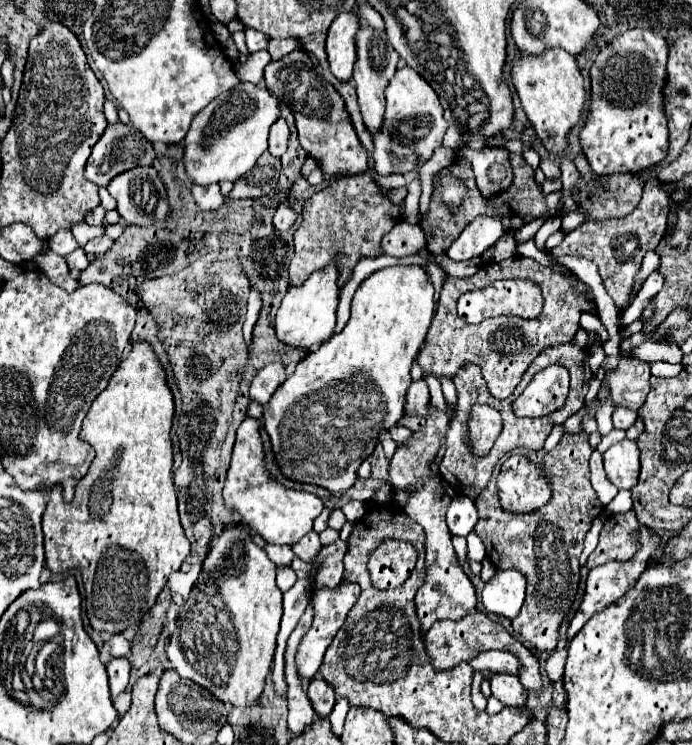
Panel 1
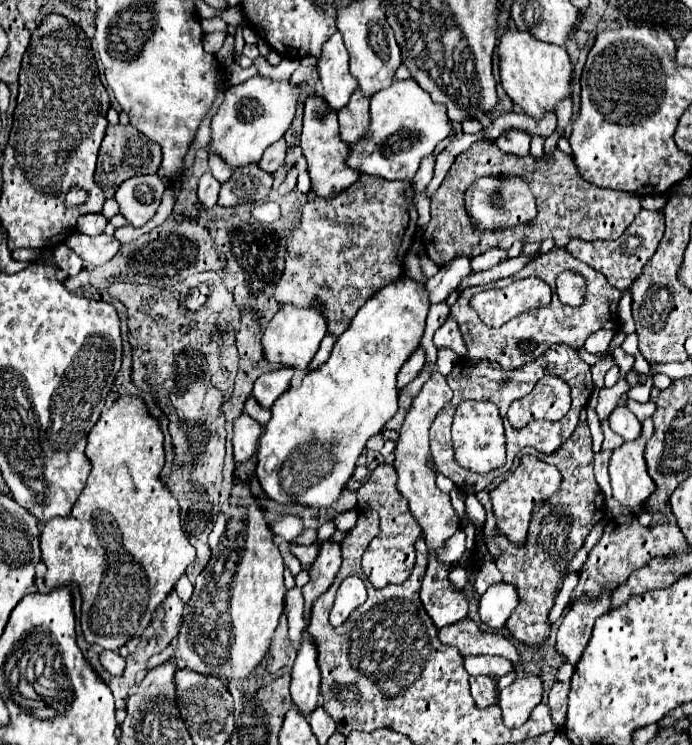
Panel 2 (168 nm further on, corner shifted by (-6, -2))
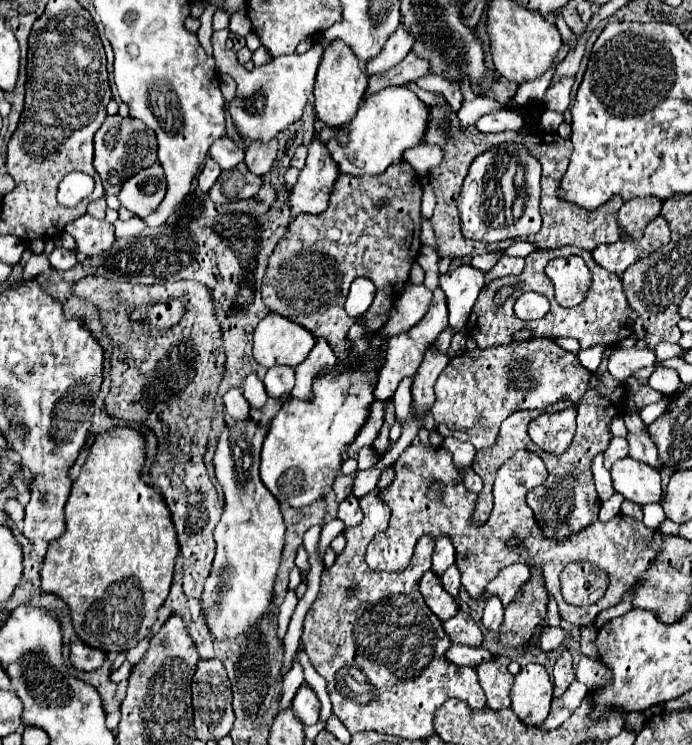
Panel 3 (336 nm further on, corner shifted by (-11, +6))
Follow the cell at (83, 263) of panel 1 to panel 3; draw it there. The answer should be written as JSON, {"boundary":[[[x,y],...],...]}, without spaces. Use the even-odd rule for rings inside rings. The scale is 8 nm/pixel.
{"boundary":[[[56,246],[50,254],[48,254],[48,262],[54,270],[70,270],[76,264],[76,254],[70,250],[64,250],[60,246]]]}

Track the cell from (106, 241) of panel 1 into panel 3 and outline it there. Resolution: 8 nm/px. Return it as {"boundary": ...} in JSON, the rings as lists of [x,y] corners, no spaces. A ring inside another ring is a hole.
{"boundary":[[[88,214],[68,222],[64,232],[68,232],[76,240],[78,252],[84,256],[100,254],[108,250],[114,242],[114,226],[106,220],[96,220]]]}

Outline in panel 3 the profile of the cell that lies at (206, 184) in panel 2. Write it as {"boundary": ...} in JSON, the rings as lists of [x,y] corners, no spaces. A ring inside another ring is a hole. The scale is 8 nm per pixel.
{"boundary":[[[208,158],[206,160],[206,164],[204,164],[204,168],[202,168],[202,172],[200,172],[200,176],[198,176],[198,186],[200,186],[200,190],[202,192],[208,192],[210,188],[212,188],[212,184],[216,182],[216,178],[220,176],[220,166],[212,160],[212,158]]]}

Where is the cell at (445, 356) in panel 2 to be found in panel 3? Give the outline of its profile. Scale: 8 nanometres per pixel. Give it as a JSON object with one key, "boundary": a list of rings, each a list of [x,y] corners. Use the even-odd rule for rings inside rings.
{"boundary":[[[462,264],[460,268],[440,274],[440,286],[446,294],[446,306],[450,312],[450,326],[454,330],[464,328],[470,310],[480,294],[482,280],[486,272],[472,268],[470,264]]]}

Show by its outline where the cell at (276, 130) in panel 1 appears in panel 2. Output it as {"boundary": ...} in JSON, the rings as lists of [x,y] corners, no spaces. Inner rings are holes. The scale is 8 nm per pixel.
{"boundary":[[[281,138],[281,140],[277,140],[275,144],[271,144],[271,146],[267,148],[267,152],[263,154],[259,166],[261,166],[263,170],[267,170],[267,172],[277,170],[277,168],[283,166],[283,162],[285,162],[285,152],[287,152],[287,142],[285,142],[285,138]]]}

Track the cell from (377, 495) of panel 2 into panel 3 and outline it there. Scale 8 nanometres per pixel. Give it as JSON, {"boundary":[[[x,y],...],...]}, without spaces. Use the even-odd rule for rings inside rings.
{"boundary":[[[412,442],[402,452],[402,456],[394,462],[392,468],[396,472],[392,486],[378,492],[380,498],[390,506],[390,524],[384,532],[376,534],[372,542],[368,544],[368,552],[366,552],[368,566],[372,570],[400,572],[410,564],[414,546],[422,534],[430,534],[436,538],[452,536],[452,544],[456,544],[456,566],[462,574],[462,586],[474,600],[486,598],[486,586],[490,580],[498,576],[500,568],[506,568],[508,564],[514,564],[514,562],[524,562],[528,566],[538,566],[542,570],[548,598],[554,598],[558,602],[562,620],[568,620],[574,626],[592,624],[602,610],[610,608],[612,604],[620,604],[620,600],[624,598],[624,592],[628,592],[634,586],[636,578],[646,568],[650,568],[664,540],[662,532],[648,530],[624,514],[618,514],[608,522],[596,520],[594,524],[584,528],[584,532],[576,532],[576,536],[570,536],[564,540],[544,538],[542,530],[538,528],[534,520],[530,506],[524,502],[524,490],[532,490],[540,486],[546,480],[548,472],[544,462],[530,450],[518,450],[499,468],[494,482],[494,510],[484,526],[470,524],[477,494],[464,488],[464,482],[462,482],[464,474],[454,466],[452,454],[446,448],[442,446],[428,448],[420,442]],[[434,482],[444,484],[440,502],[430,502],[426,496],[428,484],[434,484]],[[512,536],[518,536],[522,540],[522,546],[508,548],[506,540]],[[572,560],[588,560],[594,566],[606,570],[610,576],[608,592],[594,606],[588,606],[588,608],[570,606],[564,602],[560,594],[558,574]]]}

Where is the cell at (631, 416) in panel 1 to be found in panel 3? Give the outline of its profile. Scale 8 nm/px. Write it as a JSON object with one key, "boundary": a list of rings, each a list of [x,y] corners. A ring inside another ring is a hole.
{"boundary":[[[638,412],[626,414],[624,422],[626,422],[628,430],[630,430],[630,436],[628,436],[630,458],[640,460],[642,464],[648,464],[648,466],[660,470],[662,464],[660,464],[660,458],[658,458],[658,450],[656,450],[654,442],[650,440],[650,436],[646,432],[646,424],[640,420]]]}

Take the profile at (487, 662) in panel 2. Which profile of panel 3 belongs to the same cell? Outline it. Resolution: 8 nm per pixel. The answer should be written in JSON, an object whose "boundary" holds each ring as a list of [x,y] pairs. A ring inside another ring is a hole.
{"boundary":[[[452,644],[452,648],[448,648],[448,662],[456,664],[456,666],[470,666],[476,668],[478,664],[492,660],[492,654],[484,648],[472,648],[472,646],[456,646]]]}

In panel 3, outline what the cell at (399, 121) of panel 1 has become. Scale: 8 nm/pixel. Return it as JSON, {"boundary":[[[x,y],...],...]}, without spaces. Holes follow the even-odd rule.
{"boundary":[[[388,86],[362,100],[356,118],[340,130],[326,148],[336,160],[340,174],[348,176],[378,176],[390,164],[402,160],[402,152],[416,144],[422,144],[428,126],[428,106],[404,86]]]}

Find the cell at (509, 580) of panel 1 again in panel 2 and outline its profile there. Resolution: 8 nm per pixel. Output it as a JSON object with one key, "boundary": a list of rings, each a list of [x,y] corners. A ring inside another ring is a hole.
{"boundary":[[[507,582],[493,584],[479,598],[479,614],[481,614],[481,620],[487,626],[499,630],[499,628],[505,626],[507,618],[517,608],[517,604],[519,604],[519,592],[517,592],[515,586],[511,586]]]}

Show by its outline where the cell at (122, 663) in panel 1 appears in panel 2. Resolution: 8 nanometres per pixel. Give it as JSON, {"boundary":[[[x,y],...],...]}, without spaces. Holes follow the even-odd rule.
{"boundary":[[[111,650],[101,652],[101,664],[111,672],[111,676],[121,676],[125,672],[125,658]]]}

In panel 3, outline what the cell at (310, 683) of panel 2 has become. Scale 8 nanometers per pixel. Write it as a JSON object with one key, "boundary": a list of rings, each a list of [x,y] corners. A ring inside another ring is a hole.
{"boundary":[[[302,684],[302,688],[298,690],[298,694],[292,702],[292,710],[304,726],[316,724],[320,718],[320,700],[316,698],[316,694],[306,684]]]}

